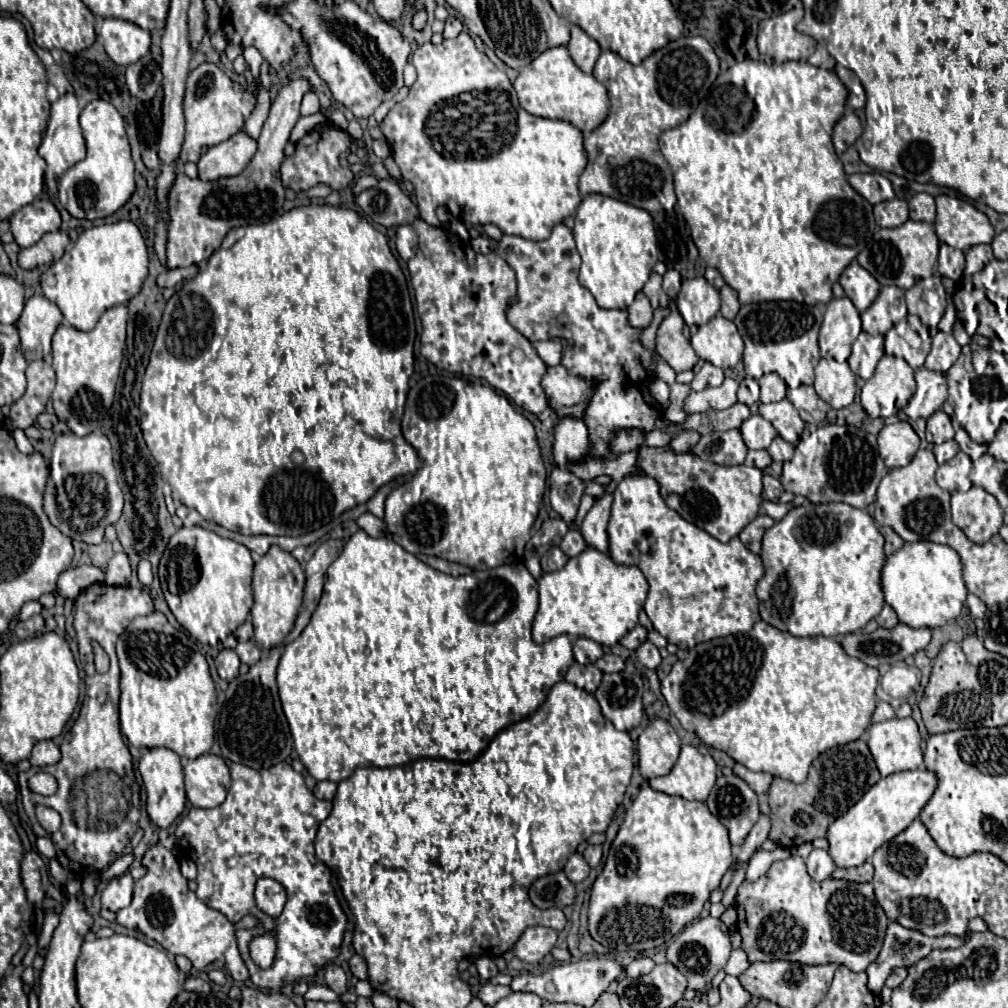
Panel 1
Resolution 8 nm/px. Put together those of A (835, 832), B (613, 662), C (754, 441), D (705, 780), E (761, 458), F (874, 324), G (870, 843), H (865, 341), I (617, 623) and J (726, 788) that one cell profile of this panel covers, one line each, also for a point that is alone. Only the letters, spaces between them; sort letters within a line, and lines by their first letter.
A G
B
C
D
E
F
H
I
J

